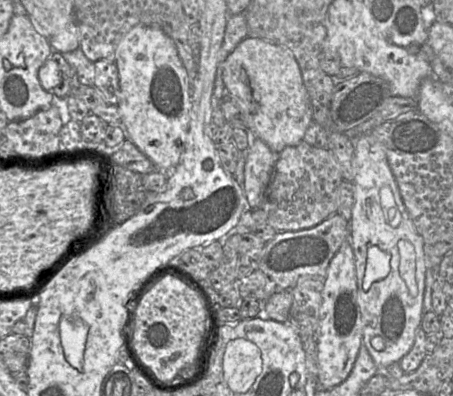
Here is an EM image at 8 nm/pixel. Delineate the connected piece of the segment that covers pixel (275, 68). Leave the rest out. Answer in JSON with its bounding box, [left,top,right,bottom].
[223,37,314,154]

